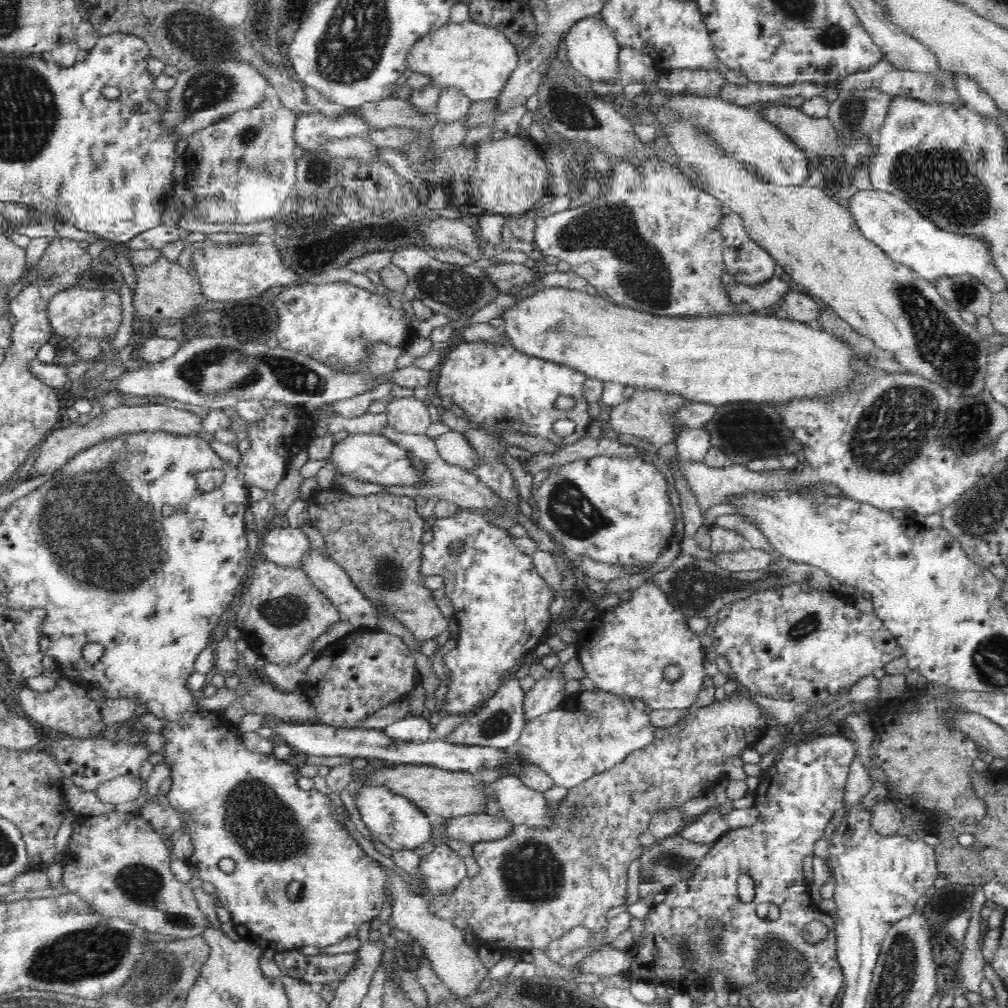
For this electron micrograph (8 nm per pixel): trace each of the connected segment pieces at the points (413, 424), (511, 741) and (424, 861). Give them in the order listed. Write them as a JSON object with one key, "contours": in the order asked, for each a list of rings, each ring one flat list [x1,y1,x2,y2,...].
{"contours":[[[413,396,395,397,386,404,385,413,389,426,402,434,426,434,432,422,427,403]],[[509,678,500,682,494,694,485,700,484,706,469,719,466,719,451,735,445,738,450,743,462,743,470,746,492,747,513,750,520,739,523,728,529,721,525,709,526,690,518,678]],[[448,843,436,845,430,854,423,856,421,859,421,869,429,884,429,890,434,896,439,893,446,895,458,882,467,877,464,857,452,850]]]}

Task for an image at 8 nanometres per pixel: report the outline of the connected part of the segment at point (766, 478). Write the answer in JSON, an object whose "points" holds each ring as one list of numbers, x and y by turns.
{"points":[[704,462,684,463,684,474,688,477,688,483,696,493,698,503,703,511,714,504,722,503,727,495,742,495,747,491,758,491,759,489,766,491,767,489,784,487,789,482,789,472,784,470,782,474,757,474,742,465,732,465,722,468,722,470,713,470]]}

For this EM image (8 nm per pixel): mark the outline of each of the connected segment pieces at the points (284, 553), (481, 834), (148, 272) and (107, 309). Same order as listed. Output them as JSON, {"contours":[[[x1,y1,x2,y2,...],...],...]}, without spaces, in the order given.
{"contours":[[[278,526,260,533,259,550,263,556,282,566,301,566,300,558,306,554,310,543,301,528]],[[502,812,496,816,480,813,447,819,451,838,461,839,471,845,510,838,515,833,515,826]],[[163,254,154,264,134,266,136,289,132,296,133,314,140,318,169,318,172,321,181,321,186,314,201,302,201,285,192,279,186,269,178,262,166,259]],[[85,284,74,285,72,288,56,293,48,305,48,316,52,321,55,334,65,338,73,339,73,344,69,345,77,348,82,359,95,358,101,348,98,347,101,340,111,341,122,322,122,298,120,293,107,286,85,286]]]}

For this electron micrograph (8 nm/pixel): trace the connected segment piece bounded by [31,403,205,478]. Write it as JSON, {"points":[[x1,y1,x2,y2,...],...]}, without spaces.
{"points":[[153,403,143,406,116,406,100,413,95,419,86,424,78,425,72,422,66,428,50,430,46,439,40,442,40,456,37,458,34,468,31,470,31,477,43,475,49,470,60,469,71,456,76,455,86,446,92,446,98,440,122,434,122,432,138,432,138,430,168,430,182,436,192,436,204,432,203,418,198,414,180,408,173,408,164,404]]}

